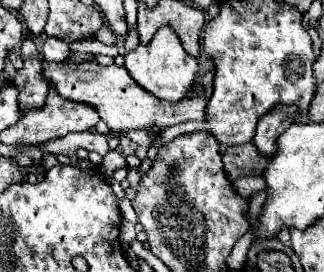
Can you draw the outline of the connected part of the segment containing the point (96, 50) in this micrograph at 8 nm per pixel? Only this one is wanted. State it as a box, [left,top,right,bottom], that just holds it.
[69,38,118,57]

